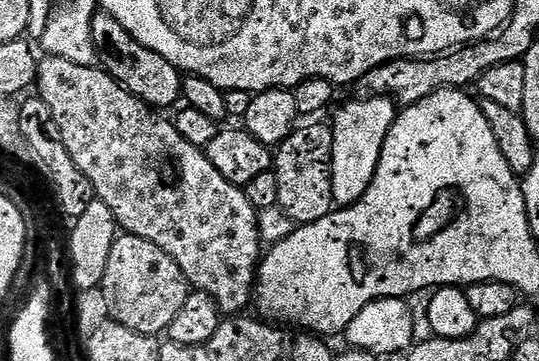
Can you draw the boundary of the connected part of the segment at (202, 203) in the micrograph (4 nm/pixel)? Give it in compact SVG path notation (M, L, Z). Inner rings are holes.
M44 57L39 63L37 94L38 97L45 100L45 104L49 104L49 112L53 112L53 120L56 130L59 131L59 138L65 144L65 148L69 148L69 156L73 156L73 164L77 164L77 168L81 168L81 172L85 172L85 176L89 176L89 180L95 189L96 199L104 202L109 208L109 212L113 212L118 229L133 236L141 236L141 240L149 240L160 246L165 252L169 252L169 256L173 256L173 260L177 260L181 272L185 272L188 283L198 293L210 296L218 304L224 315L242 315L246 311L243 309L250 302L252 305L253 287L257 282L257 271L261 255L265 250L264 243L259 237L259 216L253 208L253 204L249 204L246 189L242 186L229 184L229 180L225 180L225 176L221 176L221 172L217 172L217 168L213 168L213 164L208 160L206 153L200 147L189 144L189 140L185 140L185 136L181 136L181 132L177 132L175 123L170 117L158 118L155 115L158 113L152 107L142 102L140 98L134 98L112 74L108 74L102 68L73 64L73 60Z

